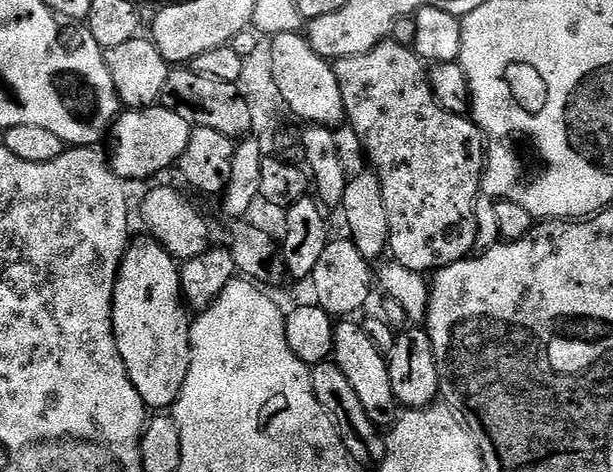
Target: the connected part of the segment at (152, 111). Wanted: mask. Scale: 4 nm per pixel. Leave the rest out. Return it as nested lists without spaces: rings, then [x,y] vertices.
[[[160,105],[144,107],[138,111],[122,110],[113,120],[112,128],[107,135],[109,166],[123,181],[149,179],[168,167],[172,168],[181,160],[190,130],[189,123],[183,121],[179,113]]]

